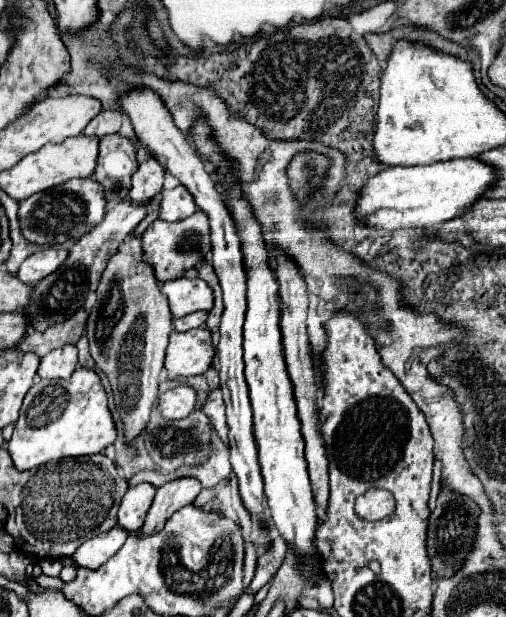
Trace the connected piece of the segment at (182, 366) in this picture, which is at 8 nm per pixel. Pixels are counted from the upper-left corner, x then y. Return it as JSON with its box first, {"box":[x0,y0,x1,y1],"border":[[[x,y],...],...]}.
{"box":[165,328,215,376],"border":[[[209,328],[171,332],[165,368],[169,376],[195,376],[207,372],[215,360],[215,342]]]}

